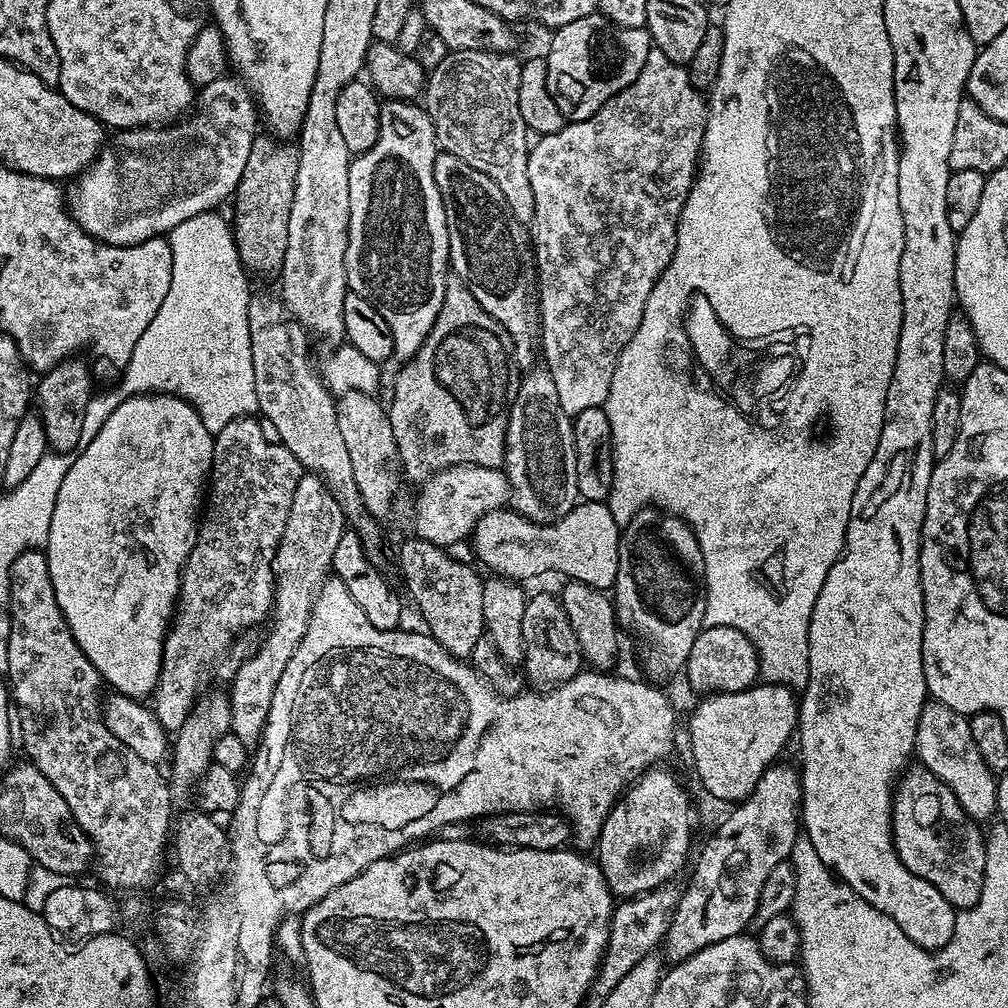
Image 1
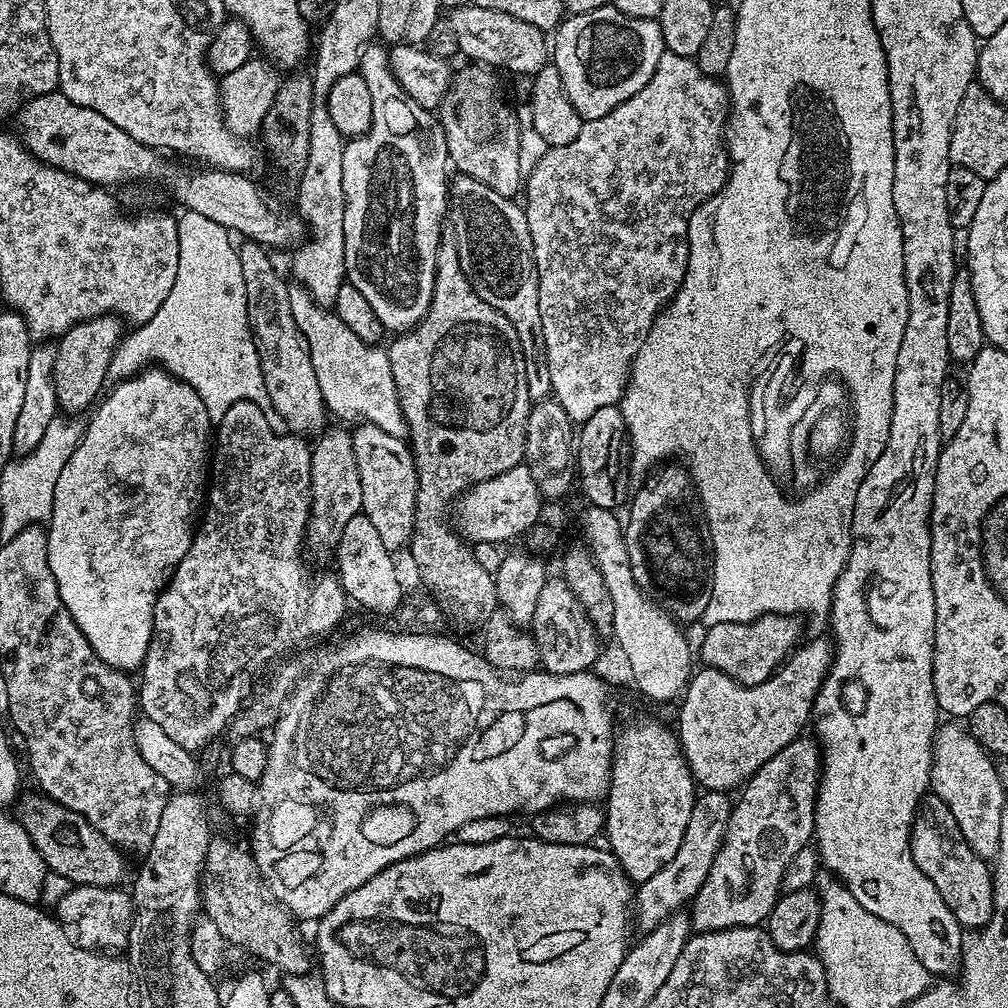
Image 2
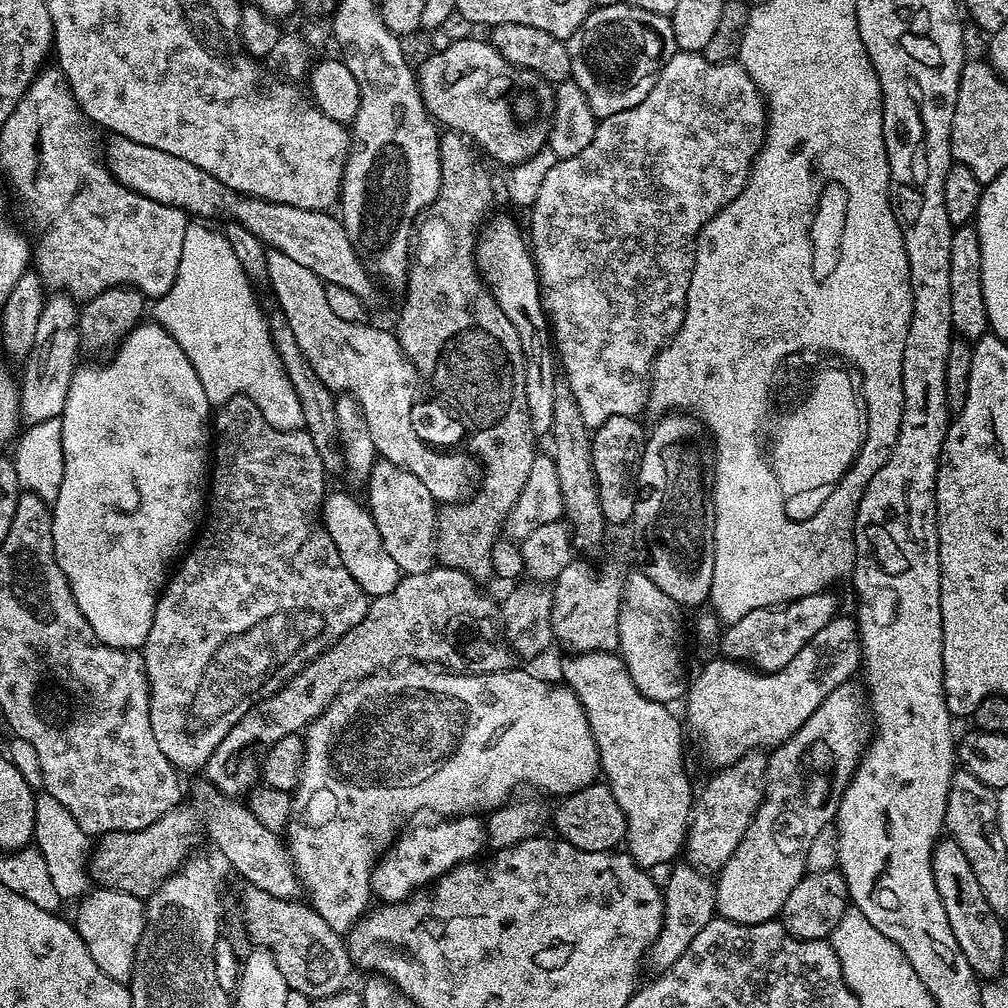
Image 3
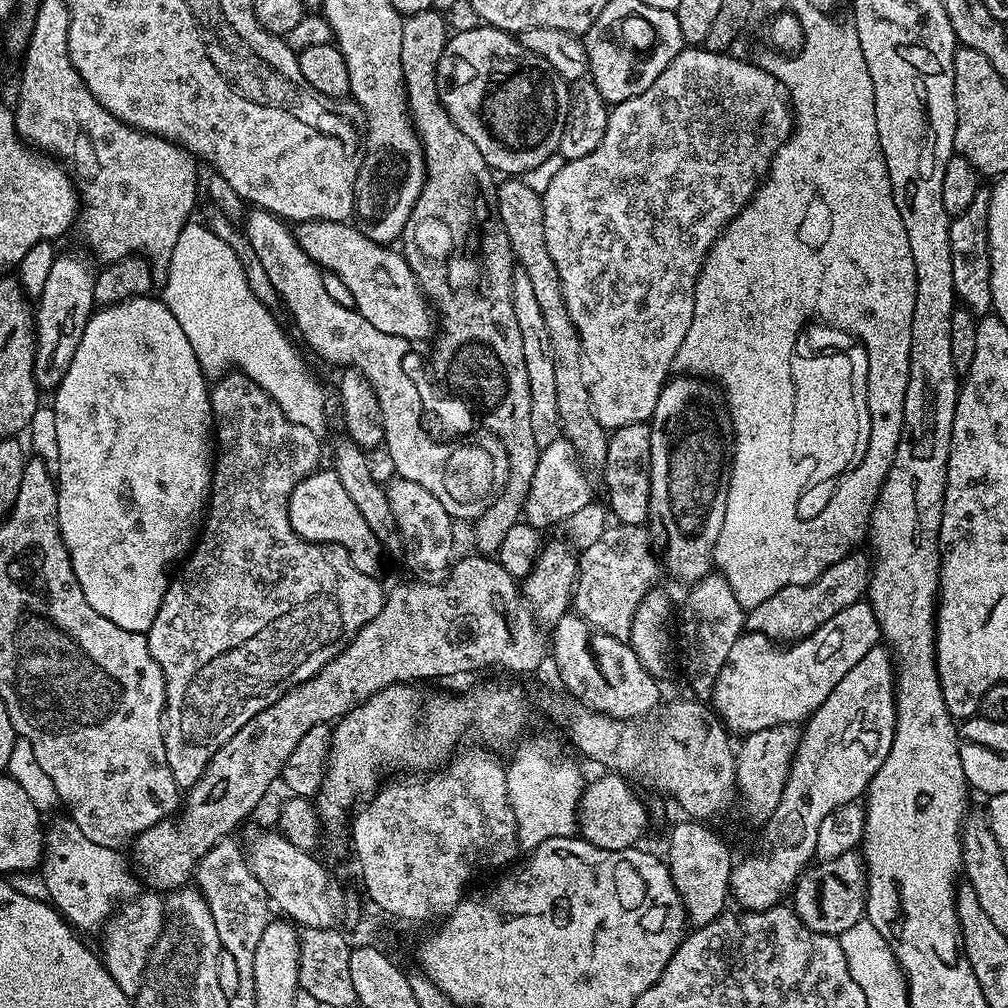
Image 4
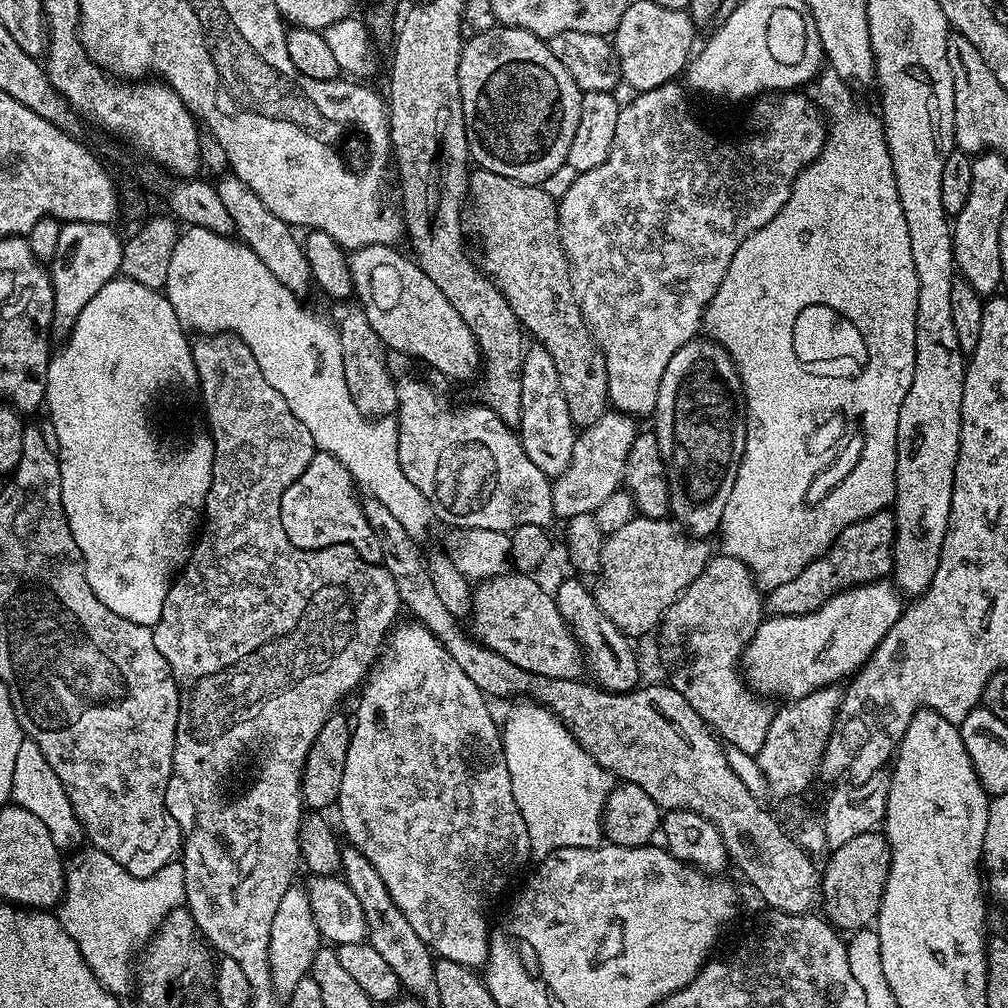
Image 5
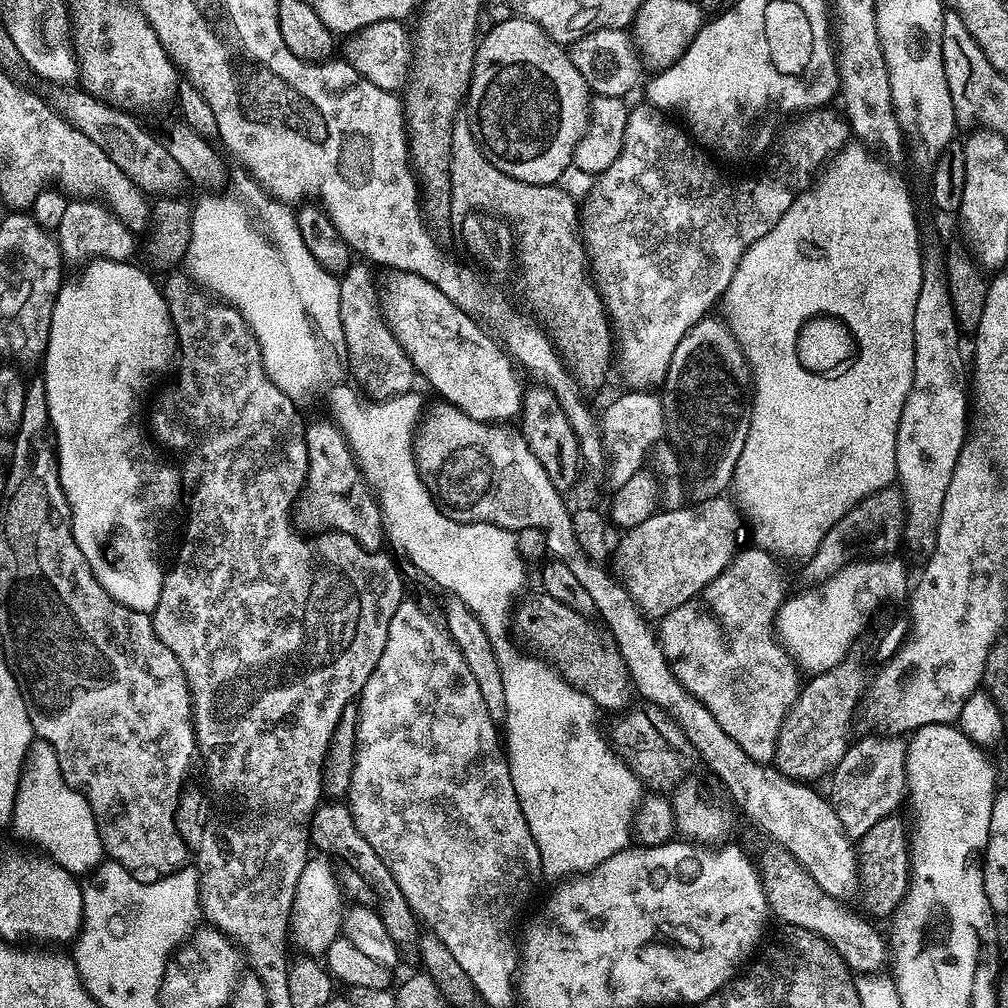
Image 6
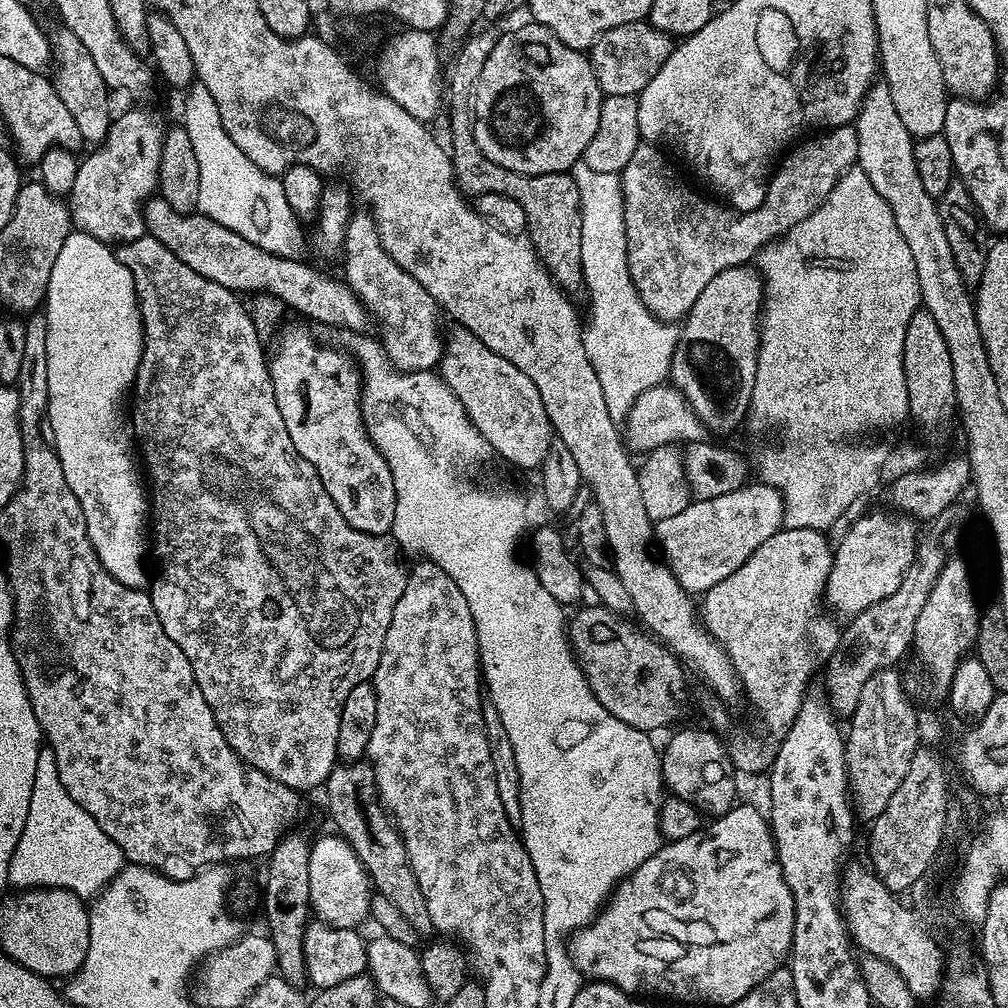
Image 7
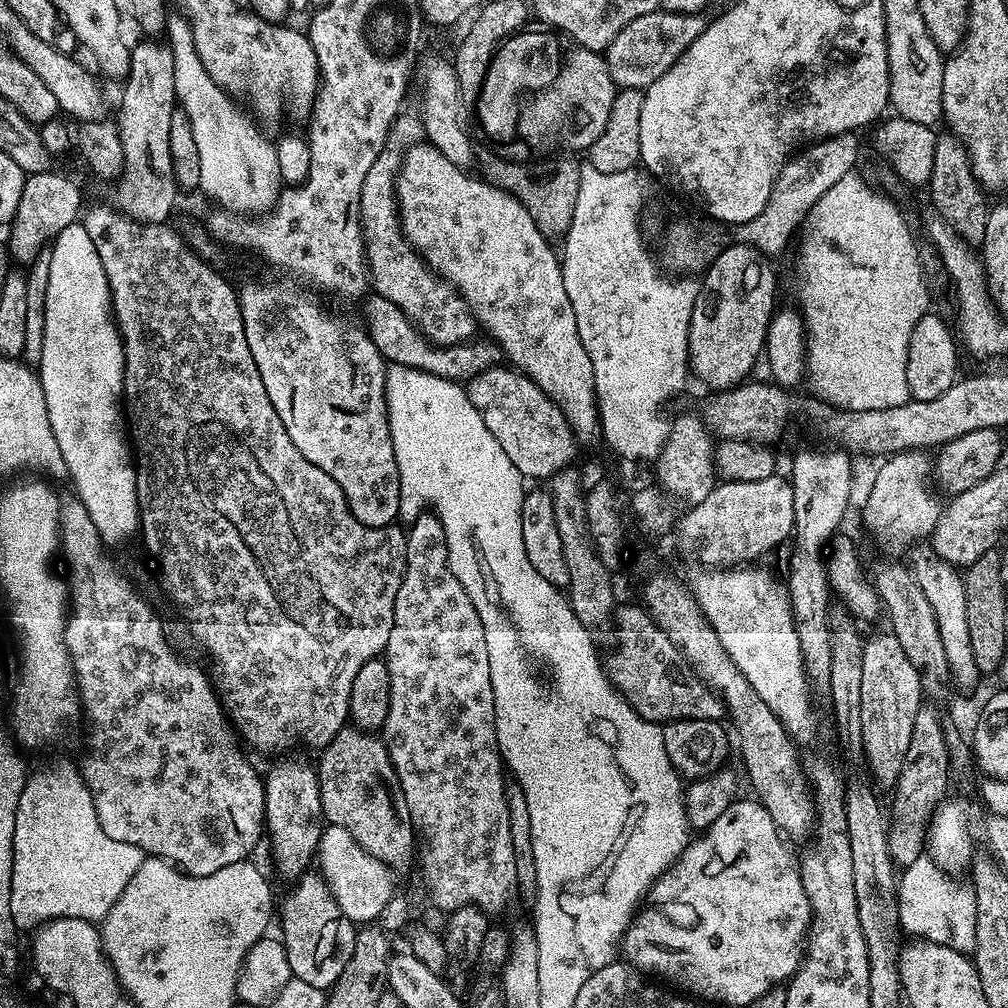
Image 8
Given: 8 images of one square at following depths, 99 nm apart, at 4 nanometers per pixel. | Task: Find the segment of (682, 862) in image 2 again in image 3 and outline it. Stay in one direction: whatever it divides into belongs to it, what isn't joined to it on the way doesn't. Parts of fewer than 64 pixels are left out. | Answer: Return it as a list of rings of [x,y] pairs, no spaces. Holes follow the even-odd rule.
[[[760,750],[747,752],[742,758],[738,758],[738,762],[719,769],[715,775],[716,777],[701,792],[699,789],[698,795],[695,797],[688,835],[682,849],[687,863],[691,864],[693,868],[699,868],[700,871],[709,874],[719,873],[722,865],[730,858],[730,854],[734,854],[734,850],[738,850],[738,842],[742,842],[758,806],[764,800],[764,785],[768,779],[768,756]]]

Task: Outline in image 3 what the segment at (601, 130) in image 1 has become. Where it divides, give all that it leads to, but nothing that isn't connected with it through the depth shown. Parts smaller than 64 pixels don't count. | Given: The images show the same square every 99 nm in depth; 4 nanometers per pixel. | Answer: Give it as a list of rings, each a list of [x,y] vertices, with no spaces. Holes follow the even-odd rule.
[[[699,52],[676,53],[662,66],[656,75],[654,86],[630,110],[603,117],[590,138],[590,146],[580,154],[574,154],[565,160],[557,159],[546,171],[545,178],[538,186],[538,196],[530,207],[532,213],[532,236],[530,232],[530,251],[536,261],[536,275],[540,278],[540,290],[544,302],[544,311],[548,313],[550,336],[554,341],[554,351],[562,369],[562,379],[568,383],[582,410],[582,422],[589,430],[594,430],[606,422],[606,418],[615,416],[639,417],[648,403],[648,386],[652,379],[652,364],[666,337],[682,326],[686,314],[686,298],[690,290],[690,278],[694,270],[696,257],[696,239],[704,228],[704,223],[714,214],[718,214],[748,185],[748,176],[752,173],[752,164],[764,144],[764,134],[768,127],[768,114],[764,97],[756,89],[756,83],[739,63],[715,64],[706,62]]]

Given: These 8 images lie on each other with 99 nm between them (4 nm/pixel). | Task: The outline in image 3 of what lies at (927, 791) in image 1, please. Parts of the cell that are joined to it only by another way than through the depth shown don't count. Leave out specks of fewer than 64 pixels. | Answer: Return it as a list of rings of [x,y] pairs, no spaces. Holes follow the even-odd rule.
[[[951,838],[937,839],[936,848],[932,852],[932,869],[934,886],[938,886],[942,906],[946,906],[946,918],[950,918],[950,930],[954,930],[958,946],[962,946],[962,954],[966,954],[966,962],[970,962],[977,977],[999,977],[1005,971],[1004,928],[1000,925],[1002,920],[987,902],[978,878],[974,876],[970,862],[958,842]]]

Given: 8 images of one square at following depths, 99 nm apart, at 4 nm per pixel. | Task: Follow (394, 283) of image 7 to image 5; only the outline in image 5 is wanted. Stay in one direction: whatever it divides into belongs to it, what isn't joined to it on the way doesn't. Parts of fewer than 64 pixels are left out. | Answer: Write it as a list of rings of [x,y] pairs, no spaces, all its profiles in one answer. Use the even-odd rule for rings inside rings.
[[[344,302],[337,308],[340,309],[336,312],[334,327],[340,333],[342,370],[346,370],[346,386],[350,389],[350,398],[354,398],[354,406],[358,406],[360,413],[369,418],[393,415],[398,408],[398,394],[396,380],[388,373],[388,364],[384,361],[384,345],[378,334],[374,334],[359,303]]]

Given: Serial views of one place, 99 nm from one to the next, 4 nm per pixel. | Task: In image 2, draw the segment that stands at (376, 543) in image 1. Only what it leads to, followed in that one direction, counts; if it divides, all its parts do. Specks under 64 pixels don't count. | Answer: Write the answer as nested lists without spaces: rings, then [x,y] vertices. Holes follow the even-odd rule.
[[[243,241],[237,247],[237,252],[246,284],[247,320],[255,338],[271,409],[282,414],[285,426],[291,433],[299,436],[319,435],[327,427],[328,411],[308,346],[294,322],[289,283],[280,276],[270,258],[271,253],[264,245]]]

